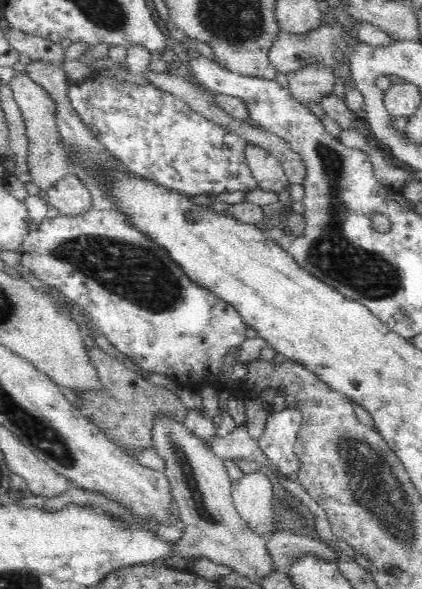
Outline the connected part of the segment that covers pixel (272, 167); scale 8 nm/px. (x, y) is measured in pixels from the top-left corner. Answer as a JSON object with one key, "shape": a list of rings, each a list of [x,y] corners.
{"shape":[[[248,144],[245,147],[245,156],[258,188],[278,194],[288,187],[289,179],[283,173],[281,163],[268,150]]]}

